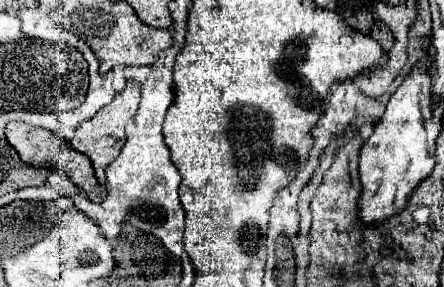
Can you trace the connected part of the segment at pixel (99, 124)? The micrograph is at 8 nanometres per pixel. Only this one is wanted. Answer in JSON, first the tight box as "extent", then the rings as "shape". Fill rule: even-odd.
{"extent":[71,103,139,183],"shape":[[[109,103],[103,109],[99,109],[93,119],[83,121],[75,129],[75,137],[71,139],[71,147],[91,159],[99,183],[105,183],[105,167],[119,155],[119,151],[125,143],[125,125],[135,117],[135,111],[137,111],[135,107],[139,107],[139,105],[111,105]]]}

